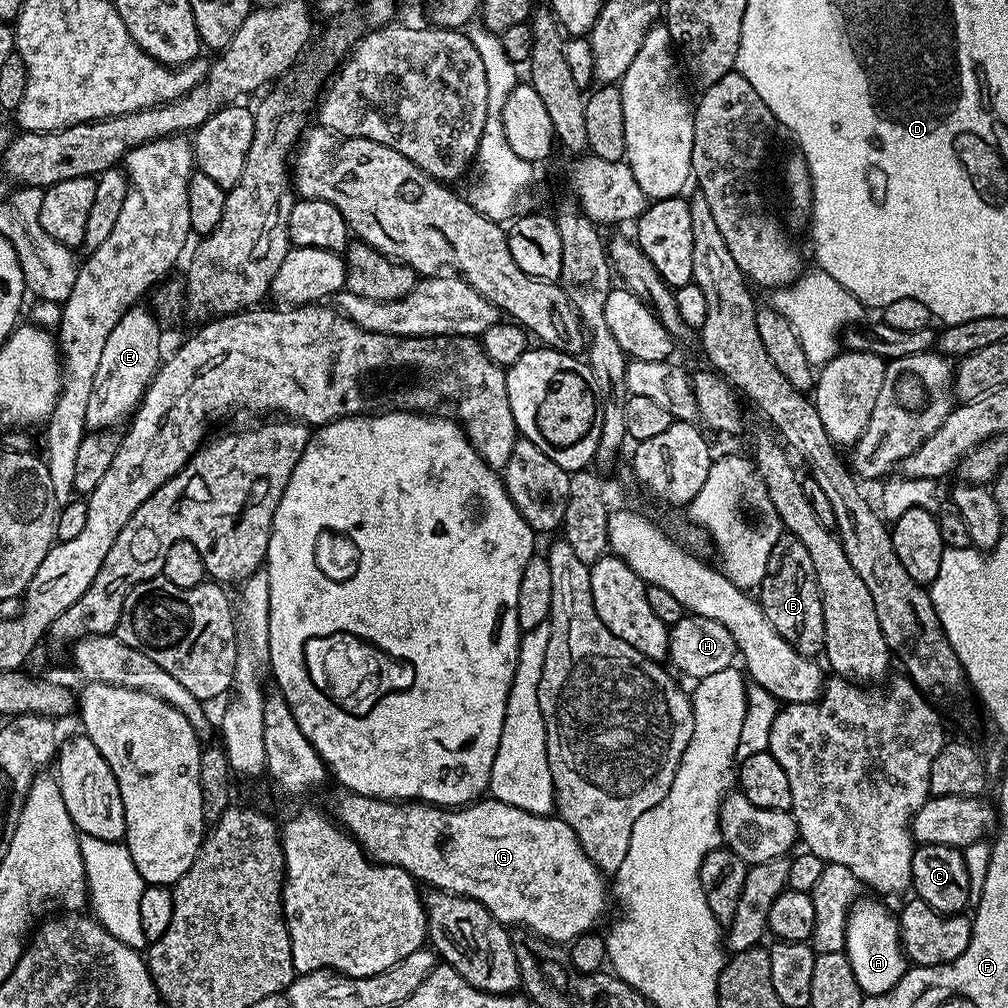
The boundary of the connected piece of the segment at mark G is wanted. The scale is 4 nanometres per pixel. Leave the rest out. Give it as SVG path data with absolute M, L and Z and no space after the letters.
M336 786L336 789L329 794L326 808L333 821L360 843L360 847L363 848L364 854L369 860L377 864L393 864L398 866L410 873L411 876L415 876L417 881L424 883L425 880L428 883L427 887L429 889L452 892L456 896L470 898L474 902L486 906L486 910L490 910L490 914L494 914L494 918L500 921L501 924L505 926L521 924L519 926L521 929L538 935L543 940L550 940L554 944L564 946L578 939L580 935L593 931L597 927L595 924L603 918L604 911L608 908L608 900L610 904L610 884L609 881L608 884L604 881L607 880L605 873L601 872L600 867L585 854L578 842L578 838L574 834L574 830L570 830L570 826L566 826L566 822L560 819L559 815L549 814L539 816L538 814L530 814L526 810L518 810L518 806L510 806L506 802L491 798L481 798L459 808L437 808L434 804L370 798L366 794L351 792L349 788L343 786Z

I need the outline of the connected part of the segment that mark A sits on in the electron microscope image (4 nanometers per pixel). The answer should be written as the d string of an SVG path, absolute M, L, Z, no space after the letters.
M857 899L848 911L846 926L846 942L844 955L850 962L850 970L854 970L854 979L865 996L886 994L898 978L909 968L909 961L900 944L900 922L895 911L891 912L884 904L876 900Z

